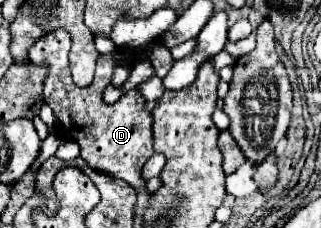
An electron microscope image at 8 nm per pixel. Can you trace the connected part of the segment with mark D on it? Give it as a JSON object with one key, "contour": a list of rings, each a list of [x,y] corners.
{"contour":[[[55,29],[47,33],[45,37],[37,39],[35,45],[29,49],[29,61],[35,65],[49,65],[51,73],[45,81],[43,99],[53,109],[57,117],[57,135],[69,141],[75,141],[81,149],[79,157],[89,163],[91,169],[97,169],[99,173],[113,175],[117,179],[131,183],[143,183],[141,169],[145,161],[155,153],[153,151],[153,113],[145,109],[145,97],[135,89],[125,93],[119,101],[113,105],[107,105],[103,101],[103,91],[113,79],[115,65],[123,65],[127,69],[131,67],[131,57],[123,55],[123,49],[117,49],[115,55],[99,55],[97,61],[97,73],[91,87],[77,87],[71,81],[71,71],[67,53],[71,48],[71,37],[63,29]]]}

